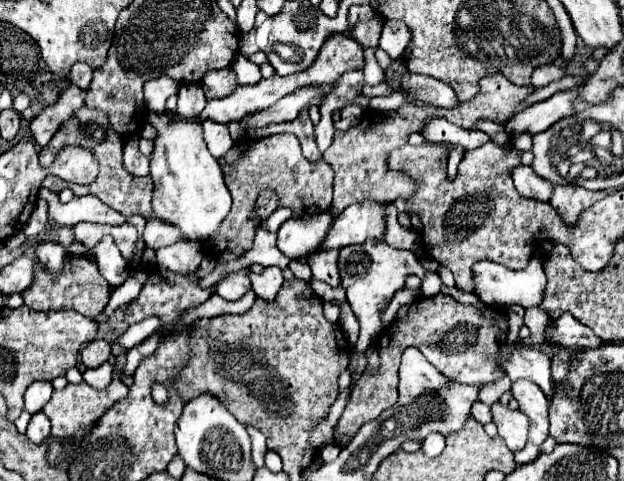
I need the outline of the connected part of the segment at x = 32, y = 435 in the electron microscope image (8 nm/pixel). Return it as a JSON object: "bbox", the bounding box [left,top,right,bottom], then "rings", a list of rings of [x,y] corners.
{"bbox":[26,412,50,444],"rings":[[[38,412],[32,416],[30,424],[28,424],[28,430],[26,430],[26,436],[34,442],[34,444],[40,444],[46,436],[50,436],[50,420],[44,412]]]}

